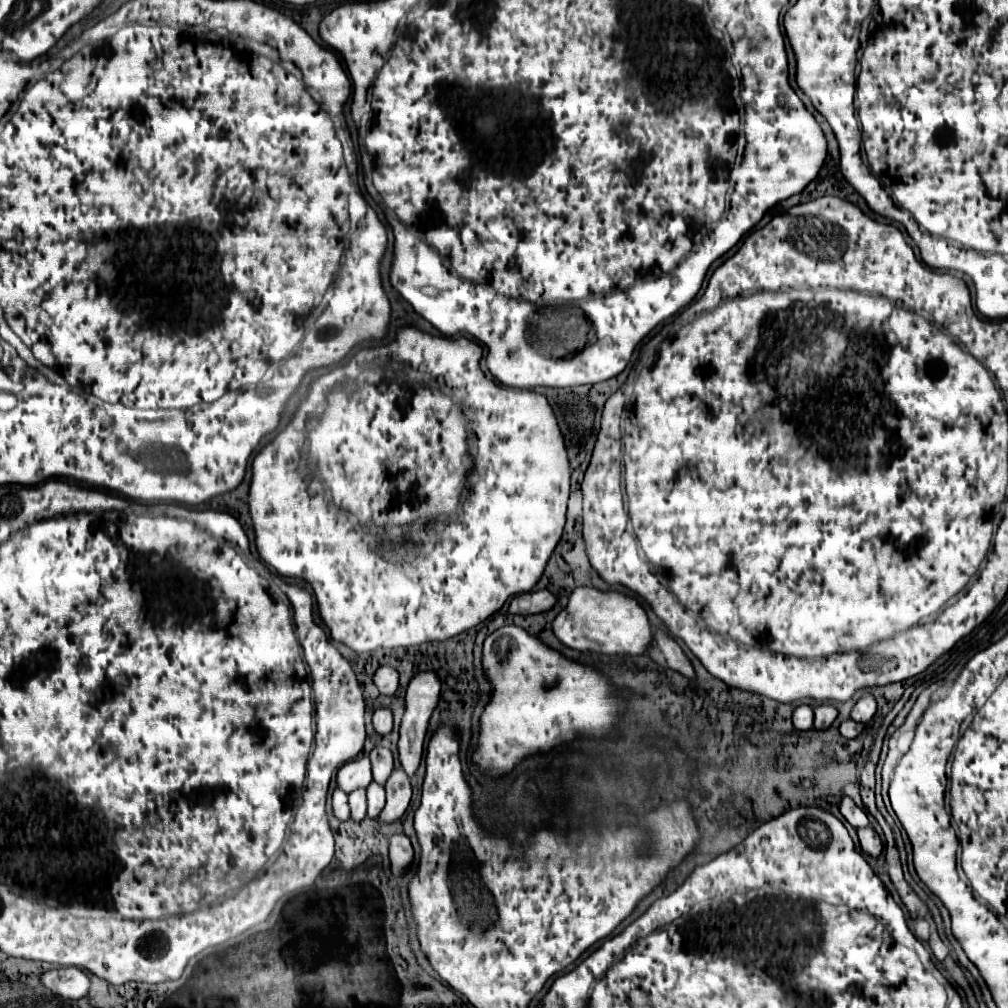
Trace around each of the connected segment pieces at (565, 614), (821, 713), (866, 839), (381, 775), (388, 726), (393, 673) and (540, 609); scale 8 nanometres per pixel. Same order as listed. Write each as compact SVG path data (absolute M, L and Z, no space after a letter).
M576 587L570 595L568 605L554 619L554 635L576 651L596 651L604 655L642 655L650 647L650 623L644 609L636 599L626 597L618 591L602 593L594 587Z
M818 705L816 709L814 709L814 727L816 729L828 729L832 723L834 723L834 719L838 717L838 711L836 711L836 707L832 707L832 705Z
M872 827L866 829L858 829L858 839L860 839L860 847L864 853L868 853L870 857L878 857L884 849L880 837L876 835L876 831Z
M374 747L370 751L370 763L372 763L372 777L378 785L386 785L390 773L392 773L392 753L386 747Z
M376 709L374 717L372 717L372 725L374 725L374 731L378 735L388 735L392 731L392 713L390 713L390 709Z
M388 665L378 667L378 671L374 673L374 685L382 695L392 695L398 689L398 671Z
M548 589L540 591L528 591L522 595L516 595L510 603L510 613L514 615L536 615L552 609L556 605L556 597Z

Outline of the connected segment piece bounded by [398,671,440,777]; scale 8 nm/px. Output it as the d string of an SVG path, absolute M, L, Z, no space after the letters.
M428 671L428 673L420 673L416 675L408 689L406 689L406 711L402 717L402 725L400 725L400 739L398 739L398 759L402 769L406 771L408 777L412 777L422 761L422 751L424 751L424 737L428 731L428 721L438 705L440 699L440 681L436 677L436 673Z

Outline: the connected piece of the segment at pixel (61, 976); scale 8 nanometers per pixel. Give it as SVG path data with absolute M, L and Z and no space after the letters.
M76 967L50 969L40 975L40 983L52 993L66 999L80 999L88 993L88 987L90 987L88 977Z

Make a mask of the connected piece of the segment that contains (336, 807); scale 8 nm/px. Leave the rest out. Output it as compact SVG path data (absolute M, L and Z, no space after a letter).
M334 791L332 795L332 813L338 821L346 821L350 819L350 807L348 807L348 795L342 791Z

